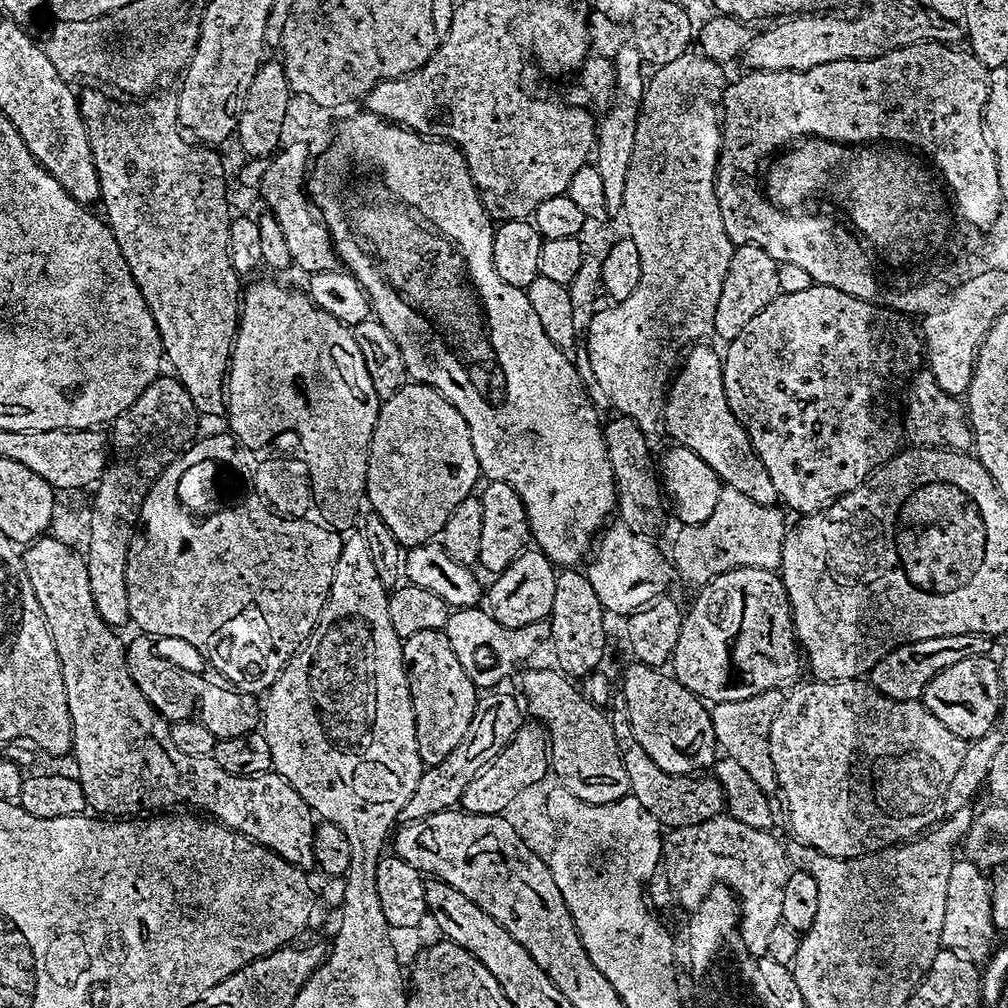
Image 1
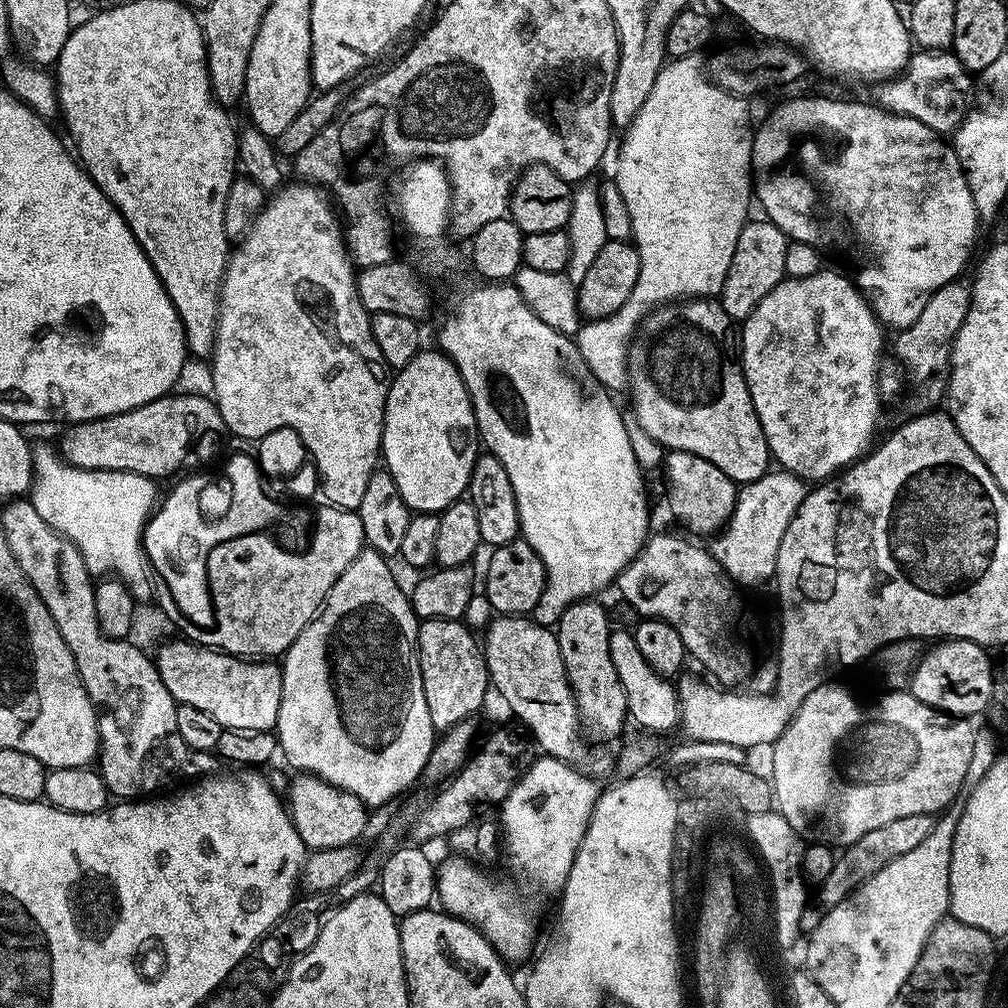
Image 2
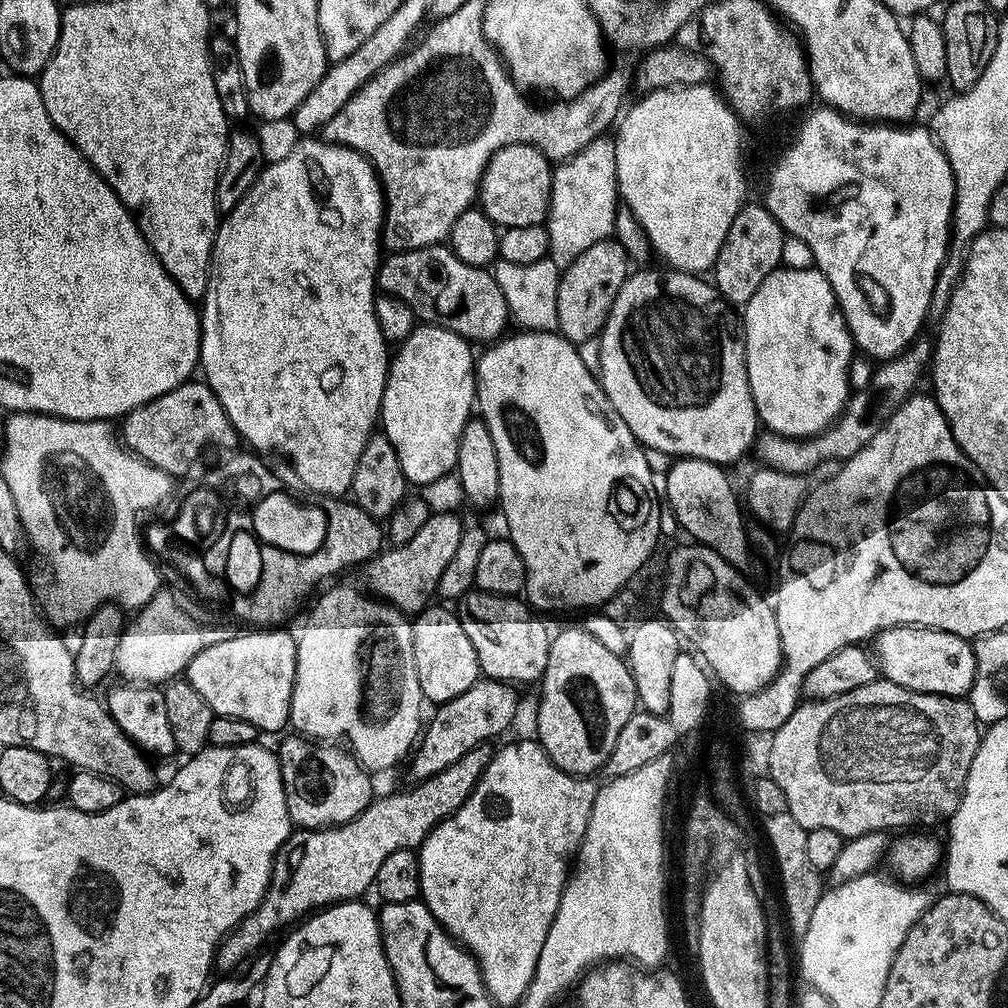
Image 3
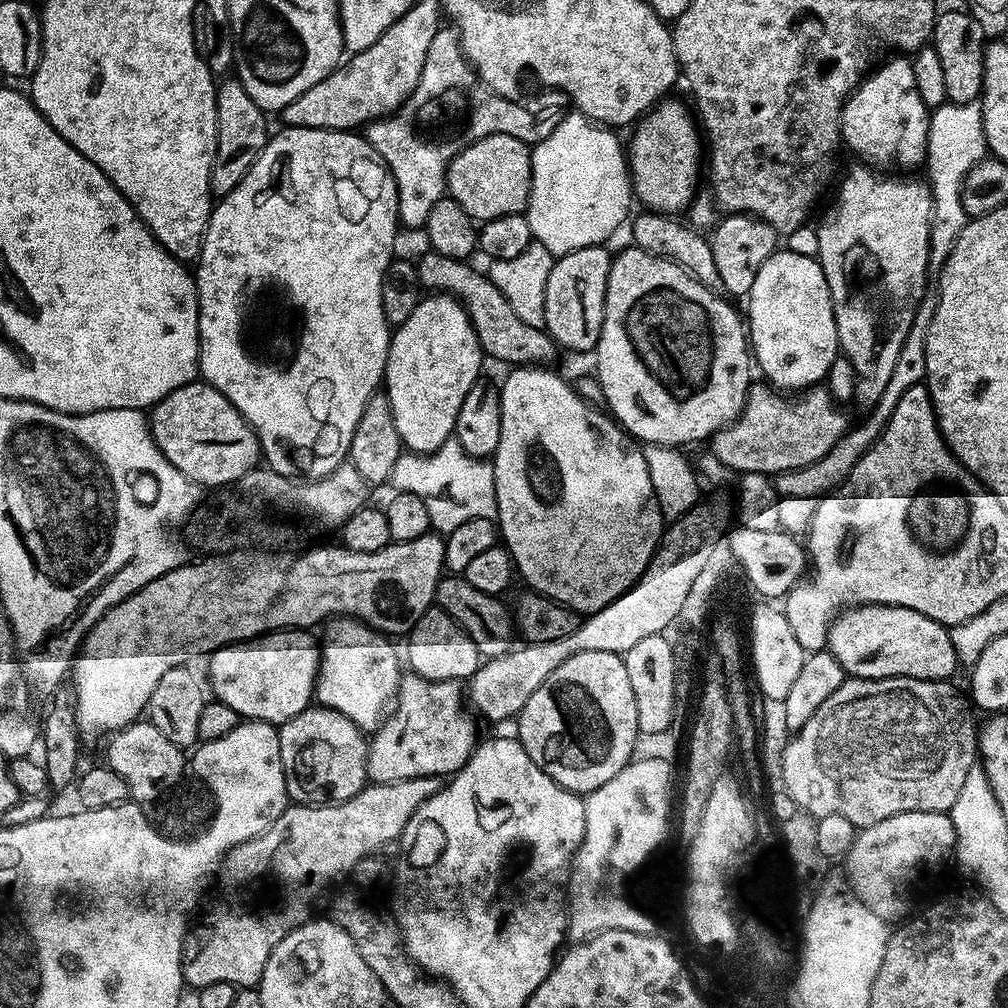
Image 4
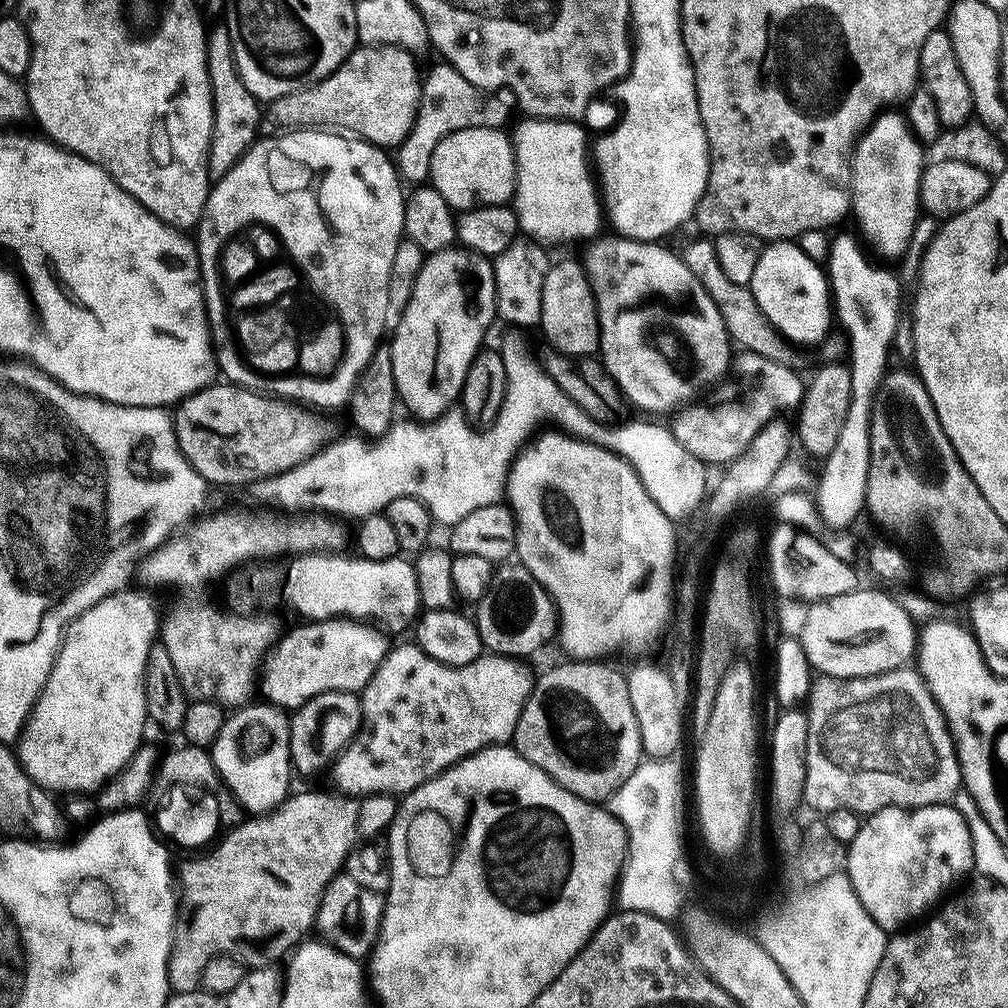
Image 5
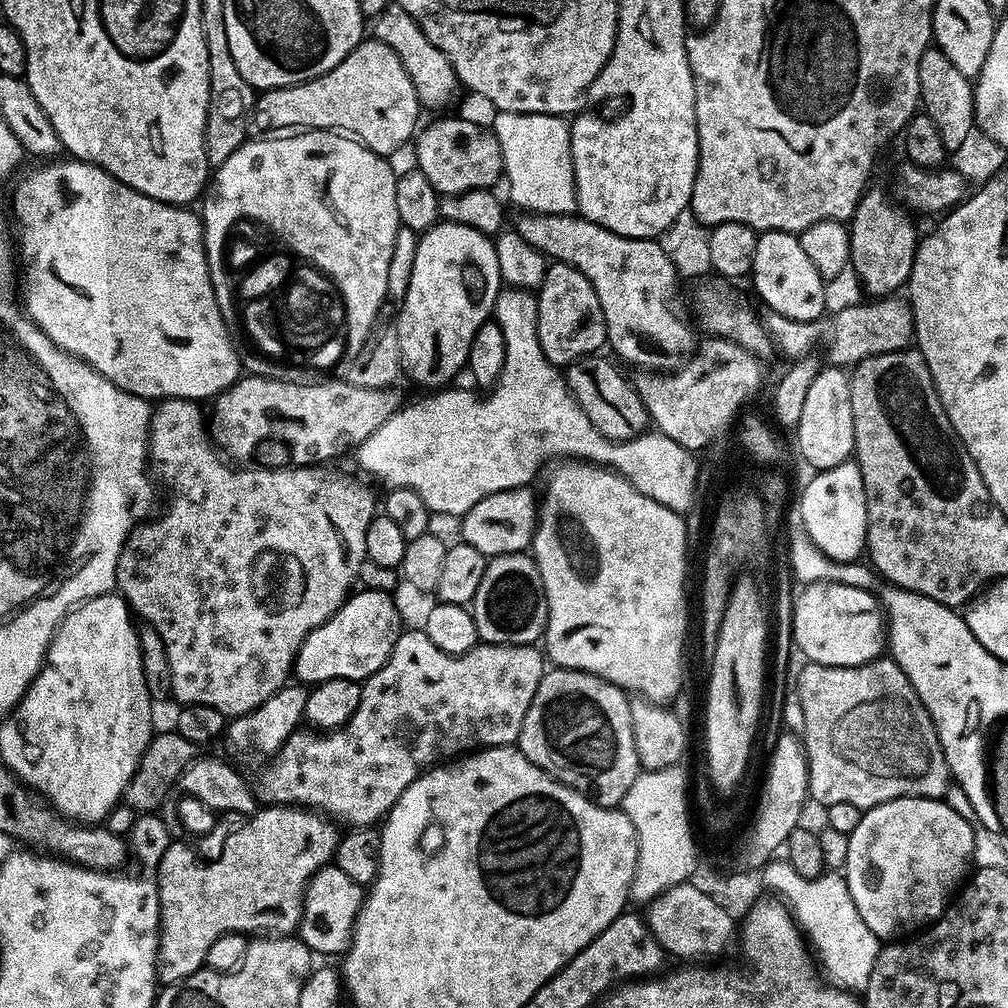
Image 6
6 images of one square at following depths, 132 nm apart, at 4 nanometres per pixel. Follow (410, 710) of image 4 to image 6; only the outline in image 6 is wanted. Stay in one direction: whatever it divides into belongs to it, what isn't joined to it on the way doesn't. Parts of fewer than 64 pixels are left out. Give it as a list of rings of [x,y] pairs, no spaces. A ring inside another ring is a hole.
[[[416,630],[416,632],[401,631],[400,637],[394,642],[394,650],[390,654],[390,658],[373,676],[369,676],[367,680],[363,681],[358,710],[354,710],[354,714],[347,724],[343,724],[341,728],[325,731],[323,734],[316,730],[297,730],[290,733],[286,742],[276,751],[275,756],[271,757],[259,769],[259,771],[261,770],[260,781],[254,784],[255,795],[261,805],[310,808],[341,825],[343,825],[342,823],[348,824],[344,826],[367,828],[375,825],[387,817],[388,812],[394,806],[394,802],[398,802],[398,798],[402,798],[406,789],[428,769],[437,767],[441,762],[451,761],[461,754],[471,753],[473,750],[515,745],[520,738],[522,718],[526,718],[526,710],[530,710],[530,702],[534,702],[534,690],[538,690],[538,682],[542,682],[545,671],[545,653],[539,647],[530,644],[481,643],[479,646],[471,648],[466,654],[451,656],[438,650],[438,646],[434,646],[434,642],[430,642],[430,638],[422,630]]]

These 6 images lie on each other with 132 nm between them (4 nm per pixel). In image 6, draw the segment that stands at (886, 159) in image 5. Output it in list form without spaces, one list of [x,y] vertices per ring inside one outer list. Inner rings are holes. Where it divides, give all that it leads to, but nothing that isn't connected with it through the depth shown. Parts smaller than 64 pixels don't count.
[[[869,187],[860,197],[860,205],[850,221],[850,268],[856,271],[872,298],[899,293],[907,285],[916,257],[918,235],[912,225],[913,217],[893,200],[882,189]]]

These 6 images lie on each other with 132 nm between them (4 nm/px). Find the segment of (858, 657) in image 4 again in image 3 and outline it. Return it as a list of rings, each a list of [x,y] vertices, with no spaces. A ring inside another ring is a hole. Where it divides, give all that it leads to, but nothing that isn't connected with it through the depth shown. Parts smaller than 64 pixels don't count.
[[[887,628],[874,638],[874,659],[881,677],[911,692],[967,697],[975,680],[972,644],[963,636],[933,628]]]

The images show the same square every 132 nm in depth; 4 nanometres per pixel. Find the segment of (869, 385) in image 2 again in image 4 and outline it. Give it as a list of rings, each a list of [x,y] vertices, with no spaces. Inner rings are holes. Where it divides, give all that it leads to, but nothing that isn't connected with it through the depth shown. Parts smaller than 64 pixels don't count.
[[[787,250],[773,252],[754,277],[746,303],[750,352],[755,367],[757,364],[764,371],[772,388],[784,394],[796,394],[819,385],[840,352],[830,290],[819,259]]]

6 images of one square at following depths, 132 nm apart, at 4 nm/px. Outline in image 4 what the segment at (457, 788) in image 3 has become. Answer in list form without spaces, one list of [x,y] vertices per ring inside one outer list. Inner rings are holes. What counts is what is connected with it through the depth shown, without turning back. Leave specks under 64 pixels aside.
[[[427,776],[426,778],[410,778],[409,780],[399,780],[398,782],[386,782],[385,784],[369,783],[358,794],[354,794],[354,798],[344,800],[340,804],[297,804],[289,803],[284,809],[284,813],[279,816],[269,828],[266,829],[258,838],[242,842],[238,846],[231,848],[226,857],[226,872],[228,868],[228,876],[236,884],[244,884],[244,896],[236,896],[229,904],[220,904],[217,908],[212,908],[198,923],[189,931],[188,938],[184,943],[184,983],[189,989],[199,990],[206,986],[211,986],[213,982],[230,982],[235,984],[237,989],[252,990],[259,985],[262,974],[266,970],[266,962],[270,962],[270,954],[274,954],[274,946],[278,946],[278,942],[282,942],[282,938],[286,938],[286,934],[293,932],[295,928],[301,928],[303,924],[307,924],[313,919],[316,903],[331,890],[335,884],[340,884],[348,875],[355,873],[360,867],[360,863],[368,857],[372,852],[379,852],[391,840],[399,841],[404,835],[404,827],[406,822],[410,822],[410,818],[414,814],[414,810],[418,810],[418,806],[422,806],[422,802],[426,802],[426,798],[430,798],[435,792],[442,787],[441,777]]]

